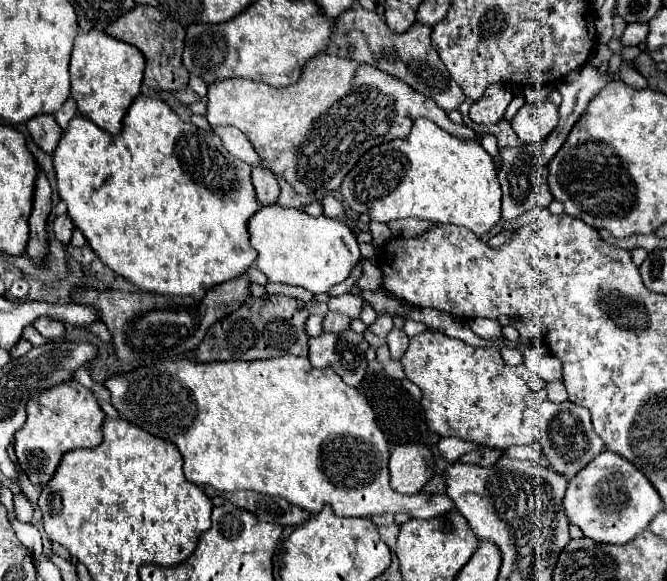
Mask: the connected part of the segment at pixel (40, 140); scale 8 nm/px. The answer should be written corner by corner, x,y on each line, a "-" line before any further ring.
34,116
26,122
26,128
32,136
32,140
46,152
52,154
58,146
58,140
62,138
62,128
54,120
54,116

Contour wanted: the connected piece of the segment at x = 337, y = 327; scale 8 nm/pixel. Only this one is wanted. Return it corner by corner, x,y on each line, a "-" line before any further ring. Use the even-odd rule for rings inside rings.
328,312
324,316
324,332
342,332
350,328
350,318
338,312

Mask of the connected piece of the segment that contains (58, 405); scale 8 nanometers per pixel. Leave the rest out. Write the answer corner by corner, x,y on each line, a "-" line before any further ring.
66,382
58,388
34,396
26,412
28,420
24,428
14,436
14,444
22,472
36,486
44,486
48,480
52,480
62,456
68,450
96,448
102,442
104,412
100,410
92,390
84,388
80,382

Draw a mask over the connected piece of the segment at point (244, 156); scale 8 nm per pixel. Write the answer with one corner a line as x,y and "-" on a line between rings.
210,128
210,130
214,130
222,138
222,142
230,150
230,154
234,154
236,158
248,162
250,166
260,164
260,158
256,154
256,150
252,148
248,138
238,128

